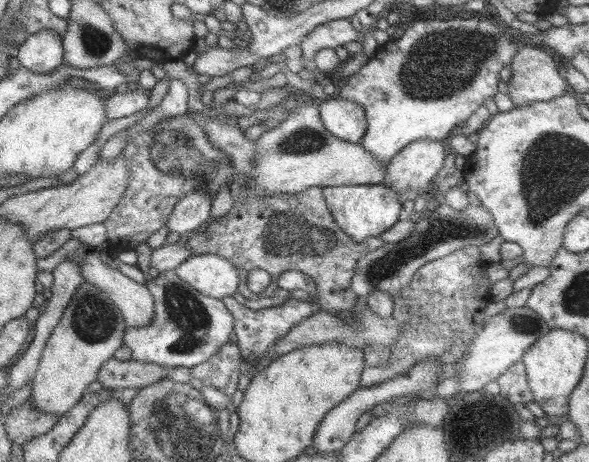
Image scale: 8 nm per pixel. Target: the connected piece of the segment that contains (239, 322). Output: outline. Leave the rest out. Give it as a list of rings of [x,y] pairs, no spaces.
[[[231,296],[221,298],[220,300],[234,319],[233,331],[236,336],[235,343],[238,345],[238,349],[240,349],[241,357],[254,361],[256,361],[258,356],[262,356],[262,352],[266,348],[270,348],[270,345],[278,342],[278,339],[281,339],[284,335],[287,335],[294,325],[307,319],[314,312],[319,311],[319,307],[316,304],[303,300],[295,300],[292,297],[289,297],[279,306],[259,310],[250,310],[244,304],[236,302]]]

